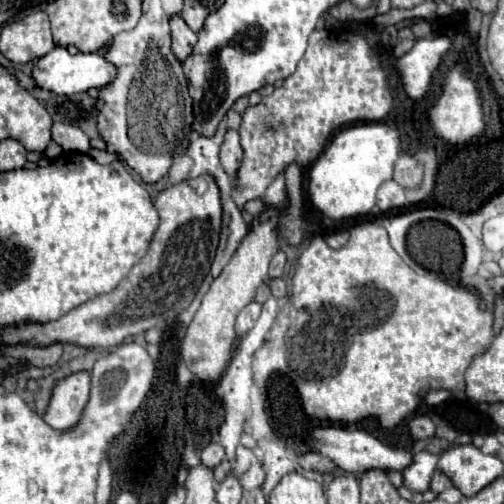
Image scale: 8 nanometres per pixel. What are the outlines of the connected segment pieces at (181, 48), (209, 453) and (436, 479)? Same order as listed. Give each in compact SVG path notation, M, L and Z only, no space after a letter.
M174 16L170 20L170 28L172 28L172 50L178 56L178 60L186 60L192 54L194 44L198 42L196 32L192 32L180 16Z
M208 444L208 446L202 450L200 458L202 458L202 464L212 470L214 466L218 466L218 464L224 460L224 448L222 448L220 444Z
M436 470L434 474L432 474L432 482L430 482L430 490L434 492L434 494L440 494L440 492L444 492L446 488L450 488L452 486L452 482L448 480L448 476L444 476L440 470Z

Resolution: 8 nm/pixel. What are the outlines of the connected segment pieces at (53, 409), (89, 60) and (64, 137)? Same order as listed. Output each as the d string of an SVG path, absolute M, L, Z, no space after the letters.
M74 372L54 384L44 420L56 430L72 428L84 410L90 396L90 372Z
M56 46L52 52L42 56L40 60L36 60L36 64L32 68L32 80L38 88L54 92L54 94L66 94L66 96L86 92L90 88L100 88L100 86L108 84L108 80L112 80L112 76L116 76L116 68L112 68L112 64L108 64L104 60L102 52L70 54L62 46Z
M54 122L52 126L52 140L64 148L64 152L88 152L90 150L90 138L72 124L60 124Z

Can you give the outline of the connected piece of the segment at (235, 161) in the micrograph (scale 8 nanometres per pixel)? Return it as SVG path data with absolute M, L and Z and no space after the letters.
M228 128L224 134L224 142L220 146L220 164L224 166L224 170L228 172L230 178L236 176L238 168L240 168L240 160L242 160L242 146L240 146L240 136L238 130Z

